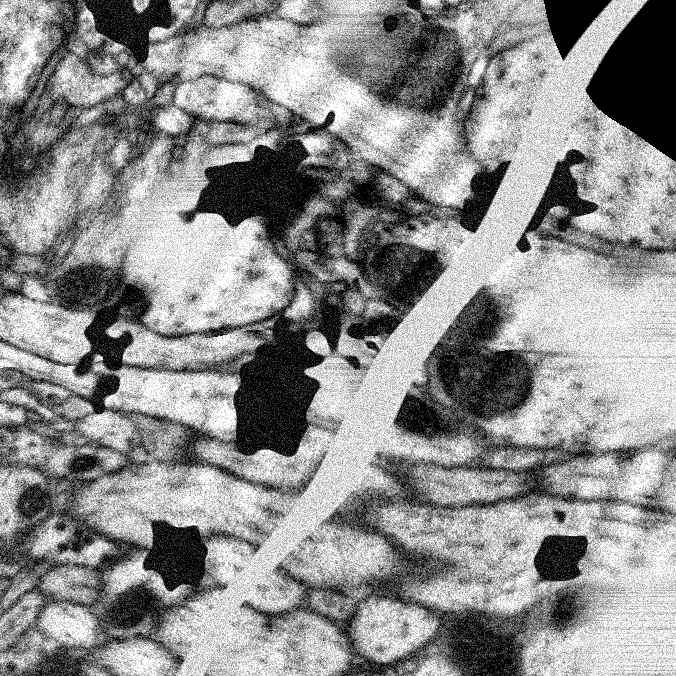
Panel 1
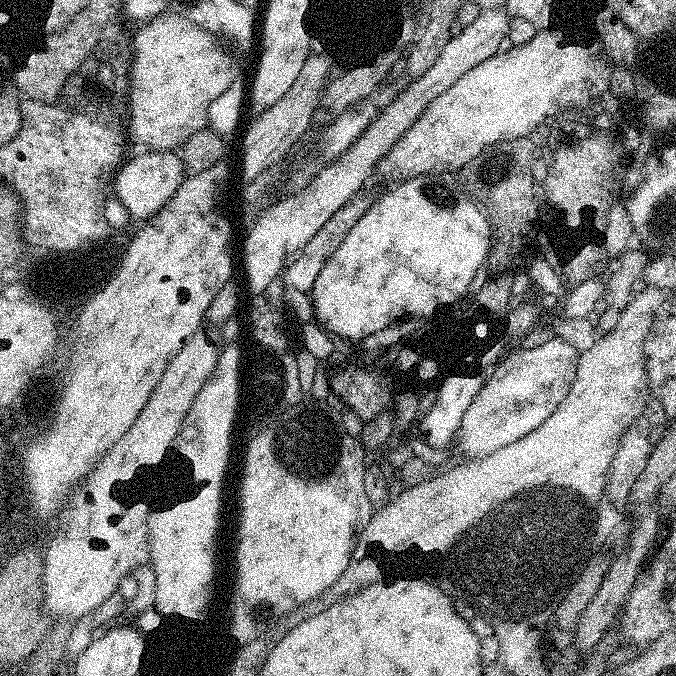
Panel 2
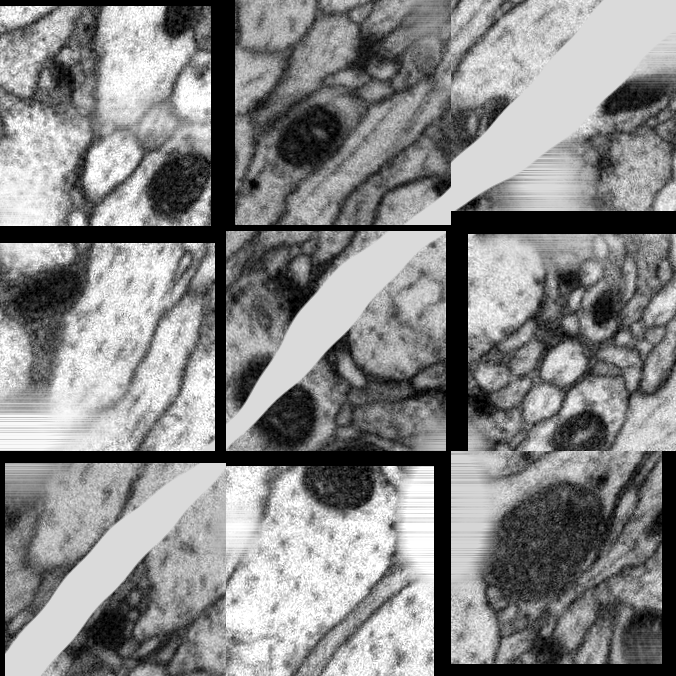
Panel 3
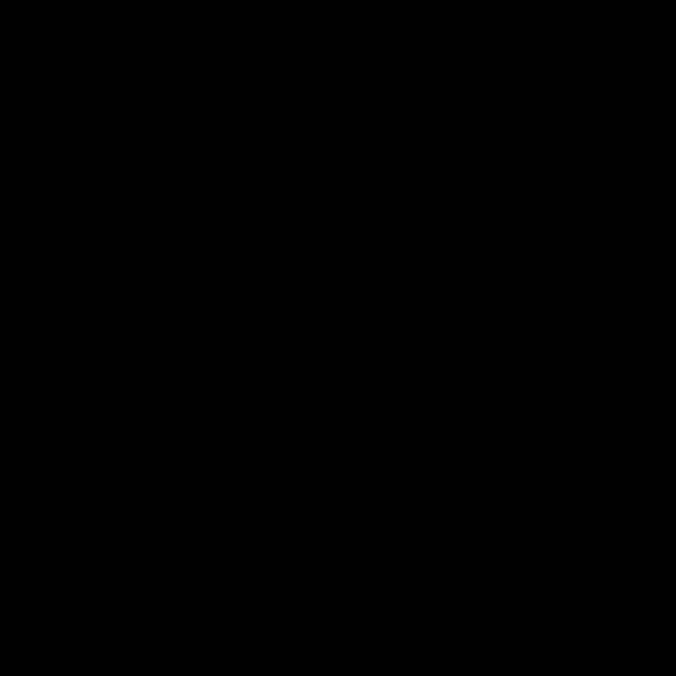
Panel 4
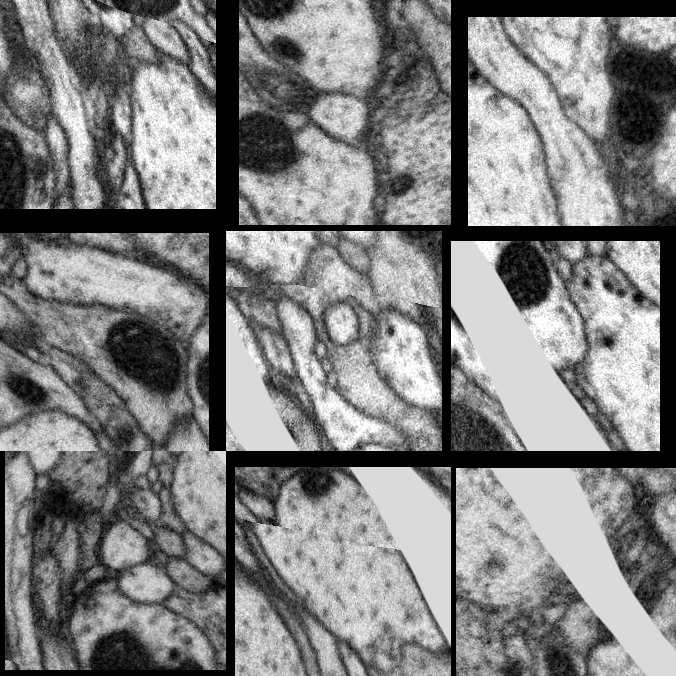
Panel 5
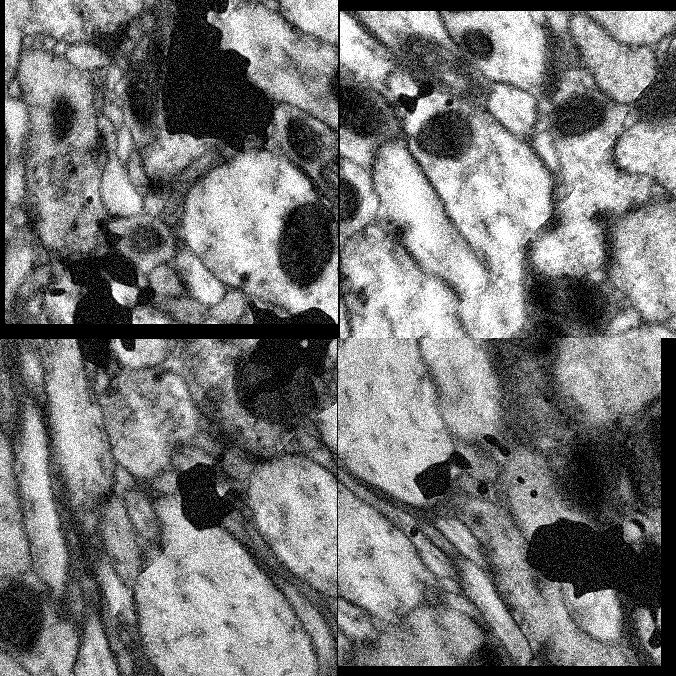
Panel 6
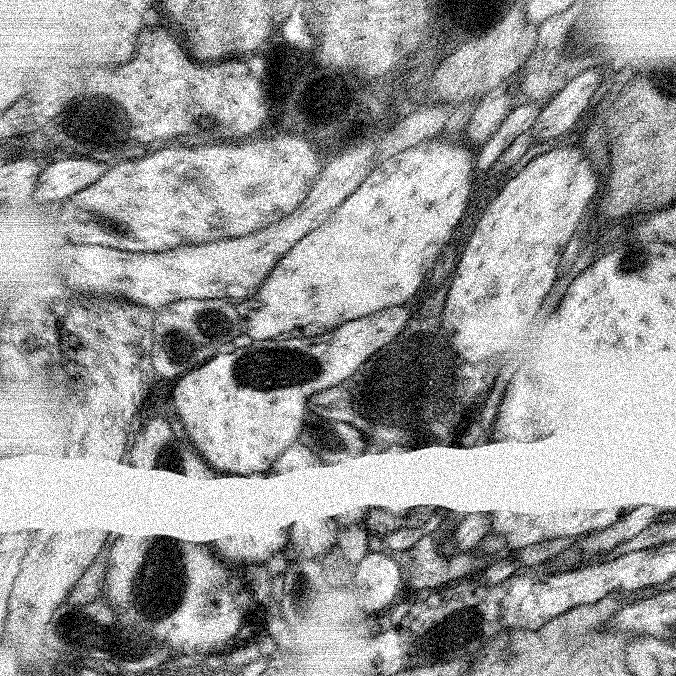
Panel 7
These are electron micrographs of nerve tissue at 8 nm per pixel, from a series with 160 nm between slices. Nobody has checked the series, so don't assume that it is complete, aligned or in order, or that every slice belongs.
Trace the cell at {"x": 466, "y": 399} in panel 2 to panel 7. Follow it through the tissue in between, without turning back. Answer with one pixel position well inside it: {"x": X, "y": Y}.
{"x": 376, "y": 583}

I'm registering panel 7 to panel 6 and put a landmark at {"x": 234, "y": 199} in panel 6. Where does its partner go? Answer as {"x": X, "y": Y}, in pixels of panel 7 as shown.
{"x": 228, "y": 421}

